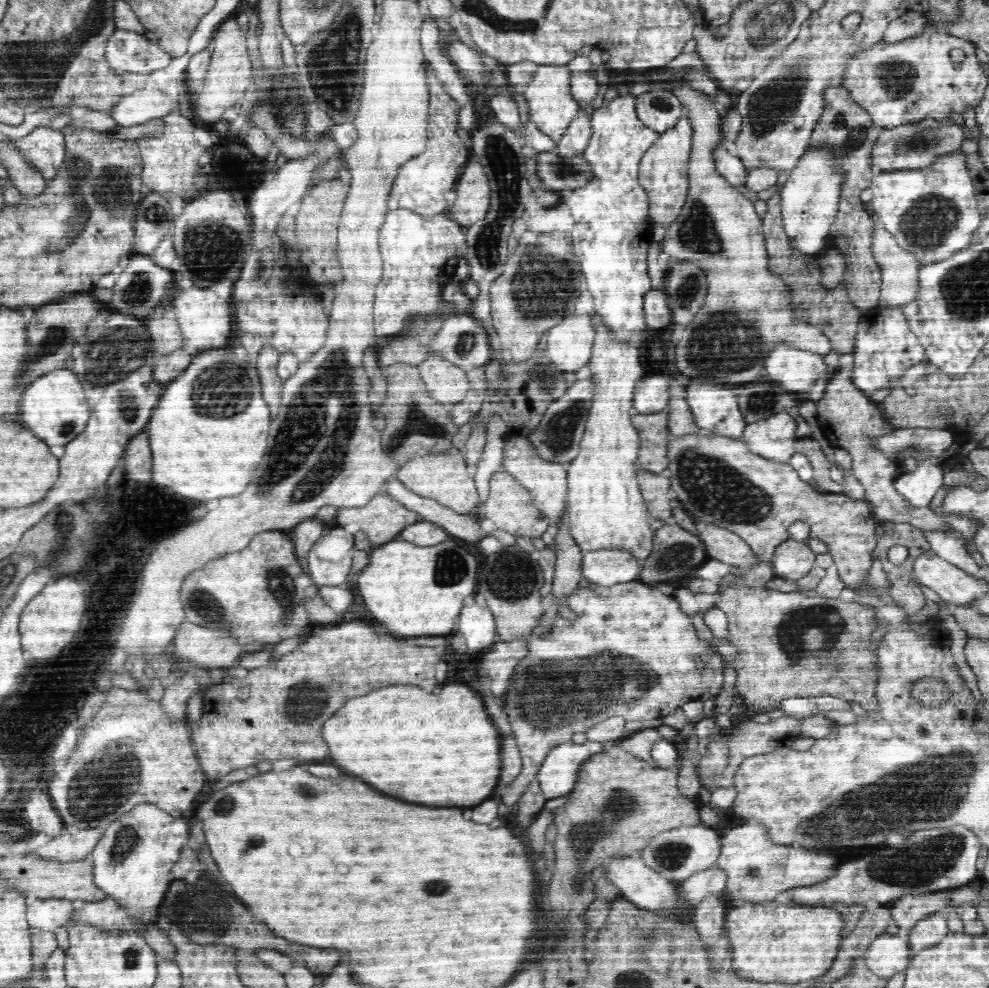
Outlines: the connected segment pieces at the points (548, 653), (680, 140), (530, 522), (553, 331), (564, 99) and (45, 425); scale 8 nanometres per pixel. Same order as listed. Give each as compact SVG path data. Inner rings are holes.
M633 580L630 582L621 582L612 586L600 586L594 583L588 583L585 588L577 588L566 600L567 609L574 611L572 620L566 619L563 615L556 615L554 618L551 633L546 638L541 638L538 635L526 639L528 643L528 654L518 662L518 666L514 668L514 674L510 678L510 686L506 690L506 696L504 696L504 712L508 714L510 718L510 724L512 724L512 730L514 730L514 736L518 738L518 748L522 752L522 762L524 762L524 770L522 770L522 776L516 778L516 782L512 782L512 786L508 786L500 798L502 802L510 809L513 804L517 804L526 790L526 786L530 784L531 780L535 779L536 773L540 770L542 762L546 755L555 746L561 745L565 742L572 741L572 736L576 732L586 732L592 726L597 725L599 722L606 720L614 715L620 715L624 717L624 720L650 720L650 716L664 717L668 716L670 712L668 710L675 710L679 706L686 704L687 702L698 700L702 698L702 694L717 695L723 688L724 684L724 668L727 667L722 655L718 653L718 649L715 646L717 643L714 641L706 641L706 638L698 637L698 630L694 630L692 626L692 620L688 618L686 612L680 610L680 604L676 602L676 598L670 598L670 596L664 596L660 590L648 586L648 584L642 584L642 581Z
M682 116L676 126L660 133L655 143L644 153L639 164L640 180L650 199L650 218L655 225L668 227L678 218L688 195L688 162L692 152L692 124Z
M503 469L491 474L487 499L479 507L479 513L483 514L484 518L492 520L496 528L518 537L538 538L550 530L547 516L534 506L530 491Z
M574 314L549 330L546 350L556 368L564 372L575 372L589 364L595 338L590 315Z
M566 65L537 66L532 80L524 86L523 97L529 106L530 121L556 144L560 142L572 120L578 118L581 108L570 92L571 74L572 71Z
M52 370L34 380L24 392L22 420L48 446L65 446L85 429L89 418L90 409L86 404L86 396L82 394L82 386L72 370ZM70 386L74 386L74 390Z

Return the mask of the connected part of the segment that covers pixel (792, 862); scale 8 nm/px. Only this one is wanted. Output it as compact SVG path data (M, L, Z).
M746 822L744 826L732 826L721 835L720 856L715 863L726 872L726 888L730 904L740 902L761 903L771 901L778 893L802 885L815 885L830 878L830 870L838 866L838 856L830 852L810 852L776 844L768 838L768 830L762 822Z

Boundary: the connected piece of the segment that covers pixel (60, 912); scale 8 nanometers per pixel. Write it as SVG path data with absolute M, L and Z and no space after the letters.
M68 898L32 899L27 906L27 921L41 931L54 931L65 926L74 914L73 900Z

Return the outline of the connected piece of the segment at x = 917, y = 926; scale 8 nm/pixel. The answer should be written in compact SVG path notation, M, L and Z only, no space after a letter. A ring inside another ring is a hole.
M945 911L929 914L922 920L915 922L914 926L907 932L910 938L908 945L910 945L912 956L916 956L920 950L942 942L946 934L949 934L949 929Z

